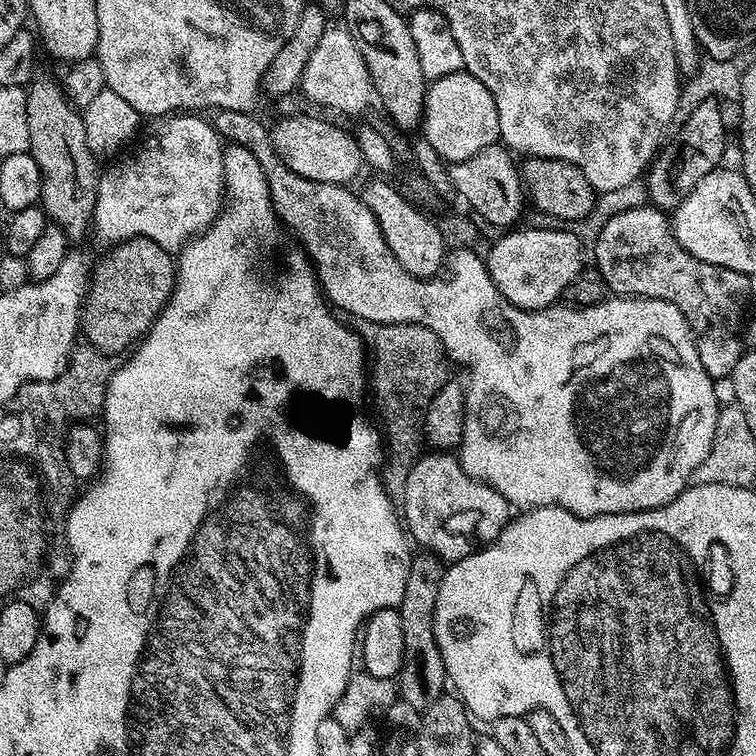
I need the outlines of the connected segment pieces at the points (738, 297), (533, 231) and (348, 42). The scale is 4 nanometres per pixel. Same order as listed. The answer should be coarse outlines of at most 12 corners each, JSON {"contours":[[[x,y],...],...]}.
{"contours":[[[669,213],[596,234],[609,293],[665,300],[715,373],[737,351],[749,277],[694,258]],[[567,227],[500,234],[494,286],[528,312],[553,307],[582,267]],[[325,27],[302,70],[306,99],[348,116],[373,99],[347,28]]]}

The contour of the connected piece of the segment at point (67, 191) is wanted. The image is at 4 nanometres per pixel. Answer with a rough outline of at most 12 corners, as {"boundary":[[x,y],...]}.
{"boundary":[[59,83],[26,88],[39,207],[89,231],[102,175]]}

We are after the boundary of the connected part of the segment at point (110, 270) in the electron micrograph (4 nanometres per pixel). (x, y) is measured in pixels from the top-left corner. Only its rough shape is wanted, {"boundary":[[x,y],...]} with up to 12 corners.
{"boundary":[[145,236],[95,261],[80,332],[103,354],[148,333],[176,284]]}

